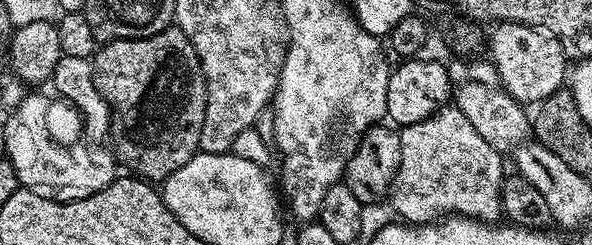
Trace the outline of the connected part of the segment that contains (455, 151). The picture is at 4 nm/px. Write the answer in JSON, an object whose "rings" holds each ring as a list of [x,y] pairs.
{"rings":[[[445,107],[422,123],[405,125],[399,130],[400,168],[390,186],[390,204],[408,223],[432,223],[449,215],[472,217],[475,221],[496,223],[501,220],[504,208],[500,188],[504,186],[506,170],[502,153],[490,147],[482,136],[474,131],[473,124],[462,111]]]}

